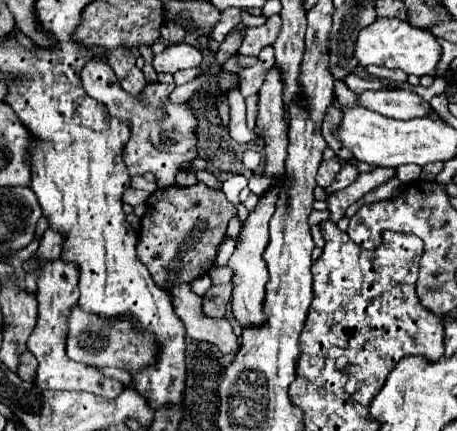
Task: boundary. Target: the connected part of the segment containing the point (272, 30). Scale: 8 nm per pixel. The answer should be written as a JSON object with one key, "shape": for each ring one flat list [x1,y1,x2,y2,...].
{"shape":[[270,16,262,26,238,26,238,30,244,32,242,38,242,46,240,46,240,54,250,54,250,56,258,56,260,48,266,44,274,44,274,38,278,36,280,30,280,16]]}

